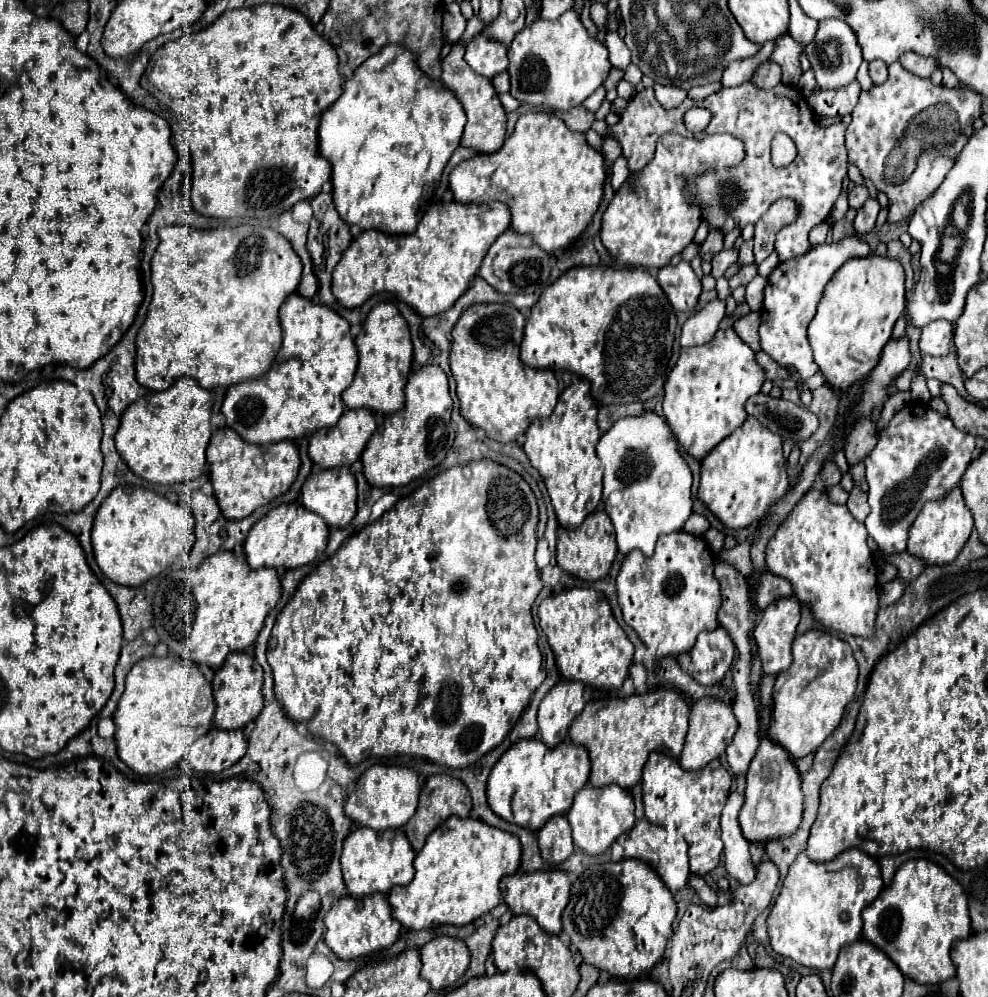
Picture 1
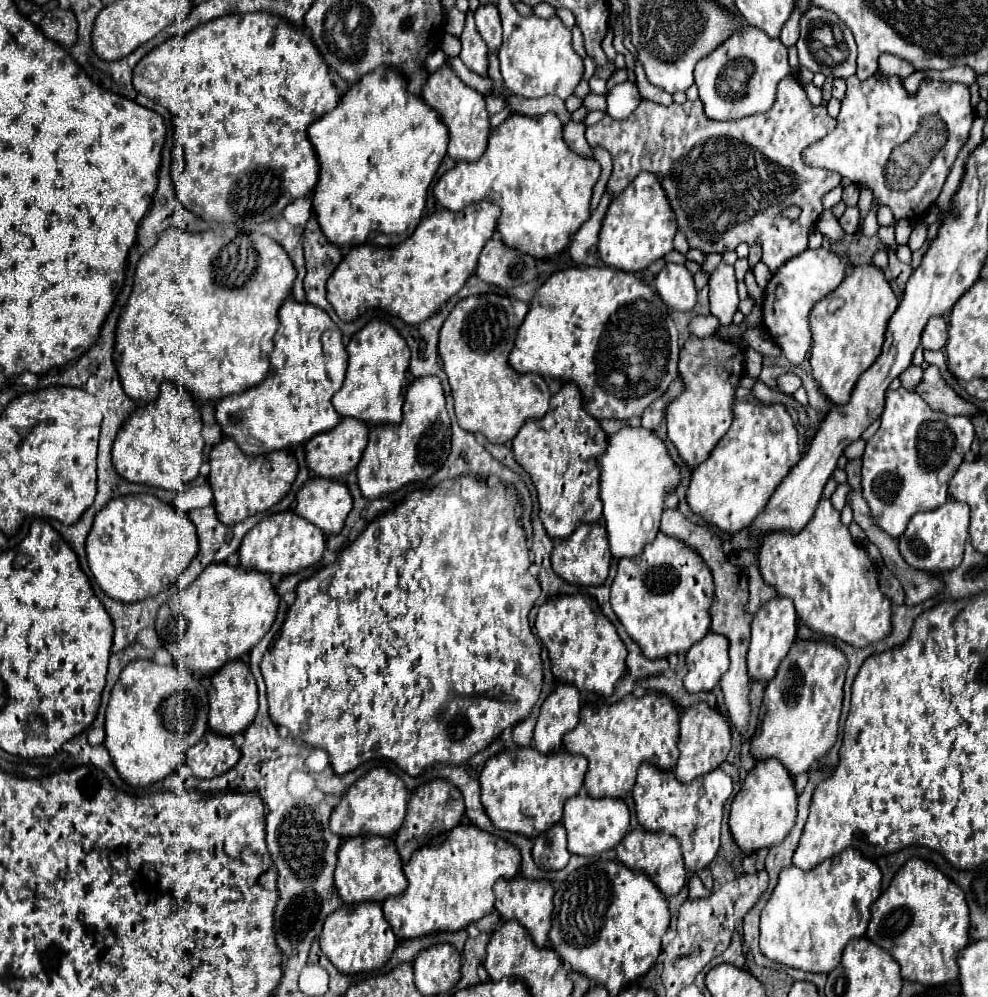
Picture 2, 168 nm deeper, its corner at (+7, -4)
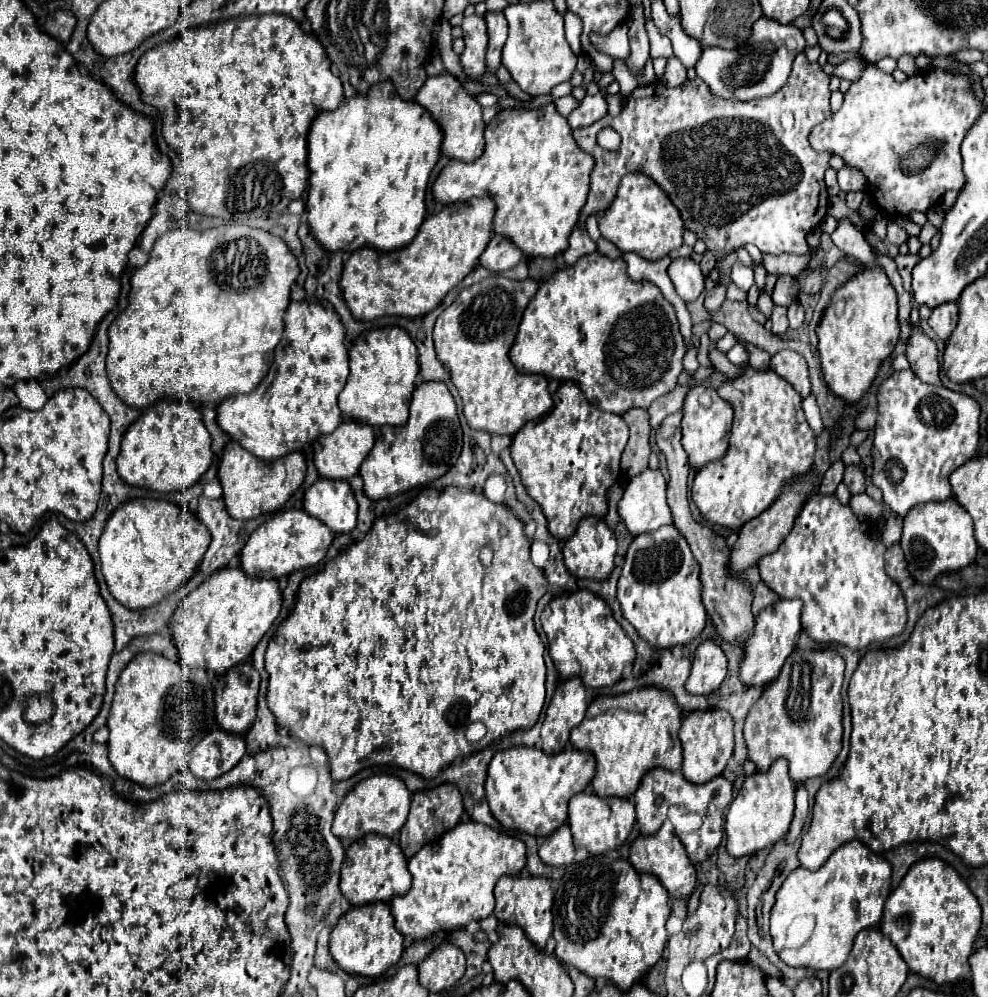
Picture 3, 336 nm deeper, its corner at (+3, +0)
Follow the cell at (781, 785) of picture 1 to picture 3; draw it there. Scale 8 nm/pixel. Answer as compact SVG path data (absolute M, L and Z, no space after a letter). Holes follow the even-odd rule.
M783 758L777 760L765 774L755 772L753 776L747 776L725 816L727 852L739 858L773 846L787 834L789 824L793 820L793 810L795 810L795 784L789 778L787 762Z

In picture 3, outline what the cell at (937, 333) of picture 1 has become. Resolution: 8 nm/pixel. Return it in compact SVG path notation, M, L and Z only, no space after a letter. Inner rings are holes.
M945 302L935 306L929 316L929 326L941 340L947 340L957 324L957 302Z

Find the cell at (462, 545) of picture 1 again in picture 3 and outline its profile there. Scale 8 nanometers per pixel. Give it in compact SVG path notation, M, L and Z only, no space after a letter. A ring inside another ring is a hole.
M449 486L445 490L425 488L407 508L399 510L397 514L381 516L363 540L351 544L343 554L329 560L321 572L307 576L301 582L295 610L279 626L273 640L269 642L269 648L265 652L265 668L269 672L267 704L269 710L275 714L277 724L287 728L295 738L309 746L321 744L329 756L331 778L337 782L347 780L359 770L373 764L393 764L425 780L431 780L443 770L443 766L451 764L455 758L475 754L477 750L489 746L495 738L501 738L507 732L531 728L537 722L545 702L545 648L535 630L533 616L539 598L547 590L547 582L543 570L535 568L535 564L531 562L529 546L531 544L523 534L523 522L513 516L507 506L493 504L483 494L461 490L455 486ZM477 720L487 726L487 734L479 742L469 744L465 738L465 730L471 722Z

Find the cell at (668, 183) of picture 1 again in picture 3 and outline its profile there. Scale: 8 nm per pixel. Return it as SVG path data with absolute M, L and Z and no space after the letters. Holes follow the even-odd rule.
M627 174L621 180L615 202L599 218L599 230L603 238L611 240L621 252L637 252L647 260L663 258L683 244L683 222L679 210L645 174Z

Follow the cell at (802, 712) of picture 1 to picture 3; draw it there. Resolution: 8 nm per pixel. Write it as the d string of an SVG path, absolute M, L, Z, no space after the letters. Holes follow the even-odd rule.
M793 650L781 674L753 704L745 720L745 744L749 760L759 772L767 772L777 758L789 762L795 784L823 776L841 752L841 684L845 662L835 650Z

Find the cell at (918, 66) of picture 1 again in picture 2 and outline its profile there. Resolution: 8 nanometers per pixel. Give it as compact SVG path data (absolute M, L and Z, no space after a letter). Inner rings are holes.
M883 54L879 58L879 69L887 75L897 75L901 78L907 78L915 72L911 62L905 62L897 56L891 54Z

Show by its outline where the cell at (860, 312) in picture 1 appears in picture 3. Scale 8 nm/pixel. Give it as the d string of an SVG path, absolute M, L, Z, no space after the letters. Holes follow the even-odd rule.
M865 268L833 296L817 326L821 372L827 386L845 402L859 402L871 388L881 364L899 340L897 294L883 268Z

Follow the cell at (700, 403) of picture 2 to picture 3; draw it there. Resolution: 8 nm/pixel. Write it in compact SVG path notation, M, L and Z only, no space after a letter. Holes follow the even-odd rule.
M695 386L683 404L683 448L689 456L689 466L701 468L713 460L719 460L729 448L731 436L731 422L733 422L733 408L719 398L717 390Z

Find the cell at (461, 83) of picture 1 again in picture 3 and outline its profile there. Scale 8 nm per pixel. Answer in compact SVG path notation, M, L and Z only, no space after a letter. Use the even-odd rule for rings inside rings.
M451 74L429 76L421 86L421 90L415 94L415 102L423 106L443 130L443 142L441 142L443 156L463 160L463 162L473 162L483 154L483 148L485 148L485 140L483 140L485 122L481 118L483 108L479 106L475 96L469 96L463 90L463 86L457 82L455 76Z

